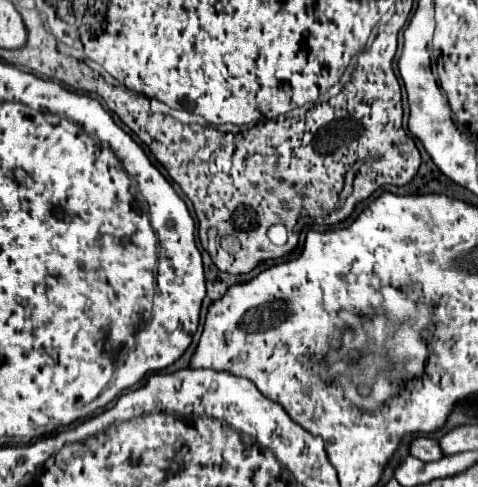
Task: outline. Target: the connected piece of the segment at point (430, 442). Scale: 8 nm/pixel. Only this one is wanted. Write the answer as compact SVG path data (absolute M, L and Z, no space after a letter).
M418 437L412 441L410 445L410 453L414 457L418 457L420 461L438 461L442 459L442 447L438 447L438 441L436 439L430 439L430 437Z

